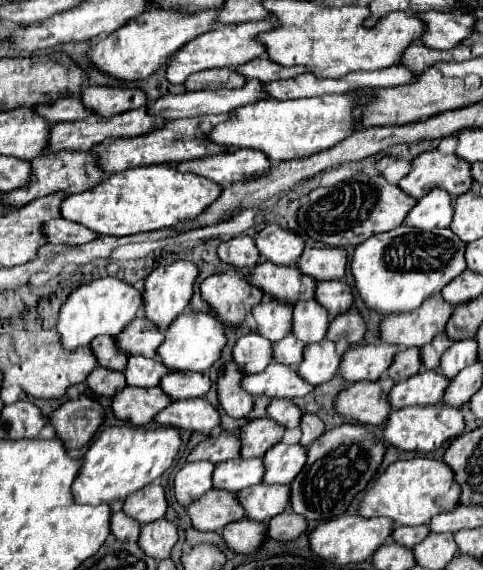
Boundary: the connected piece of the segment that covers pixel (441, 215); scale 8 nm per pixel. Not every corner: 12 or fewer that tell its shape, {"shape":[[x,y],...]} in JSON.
{"shape":[[430,190],[404,222],[418,230],[448,228],[452,196]]}

